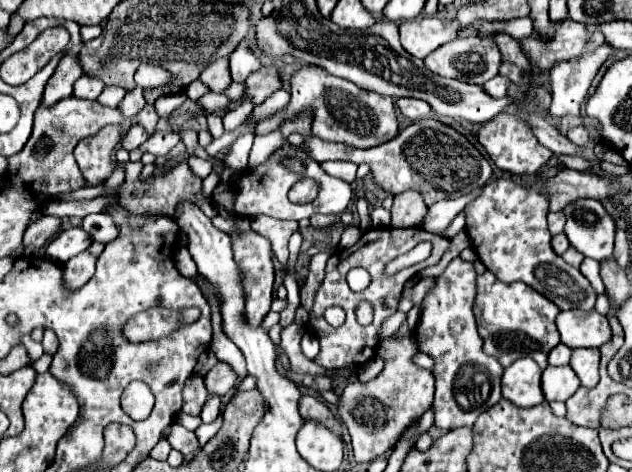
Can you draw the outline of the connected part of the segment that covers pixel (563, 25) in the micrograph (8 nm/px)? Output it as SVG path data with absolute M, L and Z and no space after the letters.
M565 19L555 25L555 37L551 41L543 41L537 33L521 39L521 49L539 69L551 69L555 61L567 61L581 55L587 47L591 35L587 25Z

